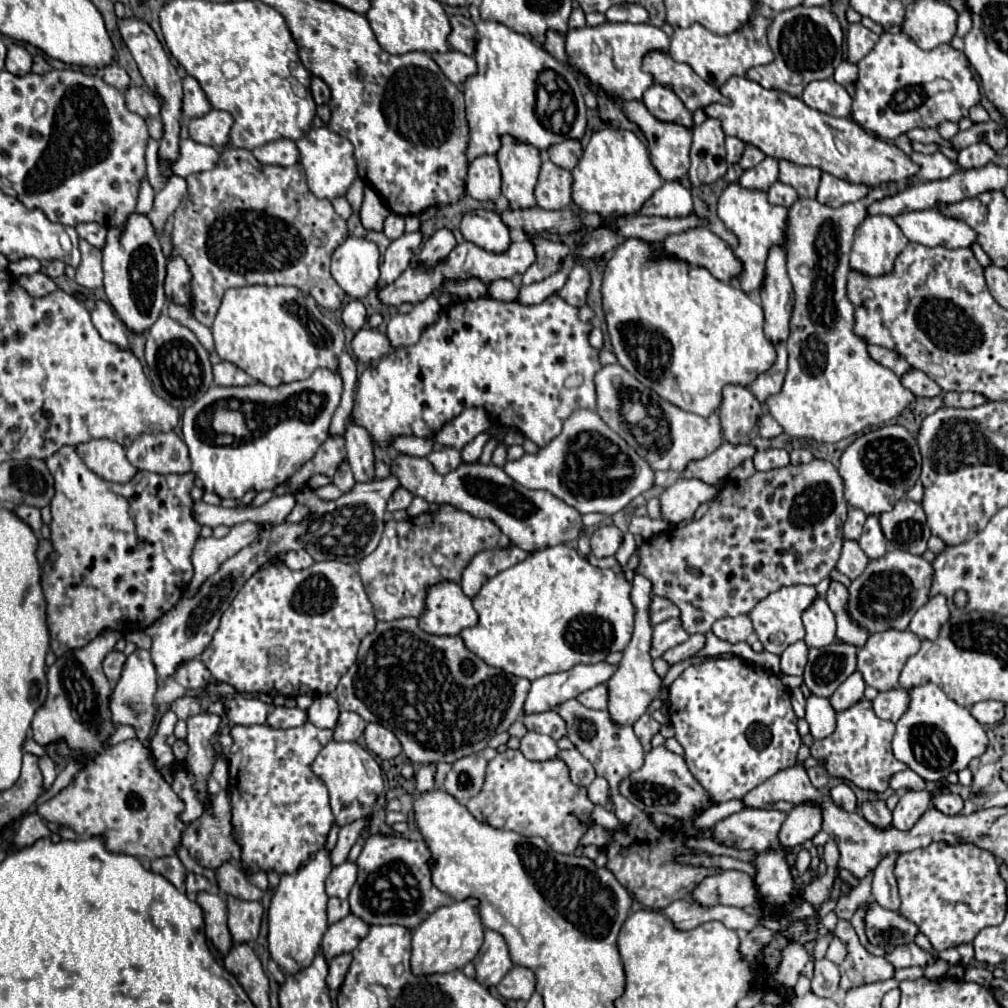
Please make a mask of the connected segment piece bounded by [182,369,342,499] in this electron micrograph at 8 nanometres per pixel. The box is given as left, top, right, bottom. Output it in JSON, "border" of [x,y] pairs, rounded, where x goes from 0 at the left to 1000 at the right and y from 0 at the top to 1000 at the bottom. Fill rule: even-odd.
{"border":[[[313,366],[304,378],[284,380],[278,384],[266,384],[262,380],[242,382],[242,384],[208,384],[190,404],[181,412],[181,436],[188,447],[190,469],[200,477],[202,487],[214,489],[218,495],[240,495],[246,487],[272,485],[292,471],[304,457],[312,453],[315,443],[325,436],[327,416],[337,402],[339,392],[339,374],[335,368]],[[302,390],[315,390],[321,394],[317,410],[304,412],[298,408],[296,398]],[[216,398],[250,398],[252,400],[252,418],[254,426],[246,434],[234,436],[228,432],[214,432],[208,428],[208,422],[196,422],[198,410]],[[220,436],[220,439],[212,439]]]}

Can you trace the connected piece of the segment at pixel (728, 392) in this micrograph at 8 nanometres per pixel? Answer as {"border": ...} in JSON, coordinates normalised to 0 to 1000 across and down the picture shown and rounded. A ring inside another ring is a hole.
{"border":[[[720,382],[718,396],[712,406],[716,418],[716,430],[722,439],[744,439],[750,428],[750,420],[756,414],[756,402],[736,382]]]}

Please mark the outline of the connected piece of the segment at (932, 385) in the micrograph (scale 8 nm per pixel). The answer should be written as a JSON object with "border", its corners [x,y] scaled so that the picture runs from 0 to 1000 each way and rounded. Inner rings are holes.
{"border":[[[903,368],[903,370],[895,372],[895,380],[909,394],[931,394],[931,392],[935,392],[933,382],[929,382],[929,378],[925,378],[919,370],[913,370],[913,368]]]}

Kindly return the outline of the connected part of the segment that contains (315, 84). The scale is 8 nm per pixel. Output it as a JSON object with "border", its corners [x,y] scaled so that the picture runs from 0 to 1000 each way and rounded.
{"border":[[[310,76],[308,92],[310,92],[313,104],[325,104],[325,100],[327,100],[327,88],[325,88],[325,84],[317,76]]]}

